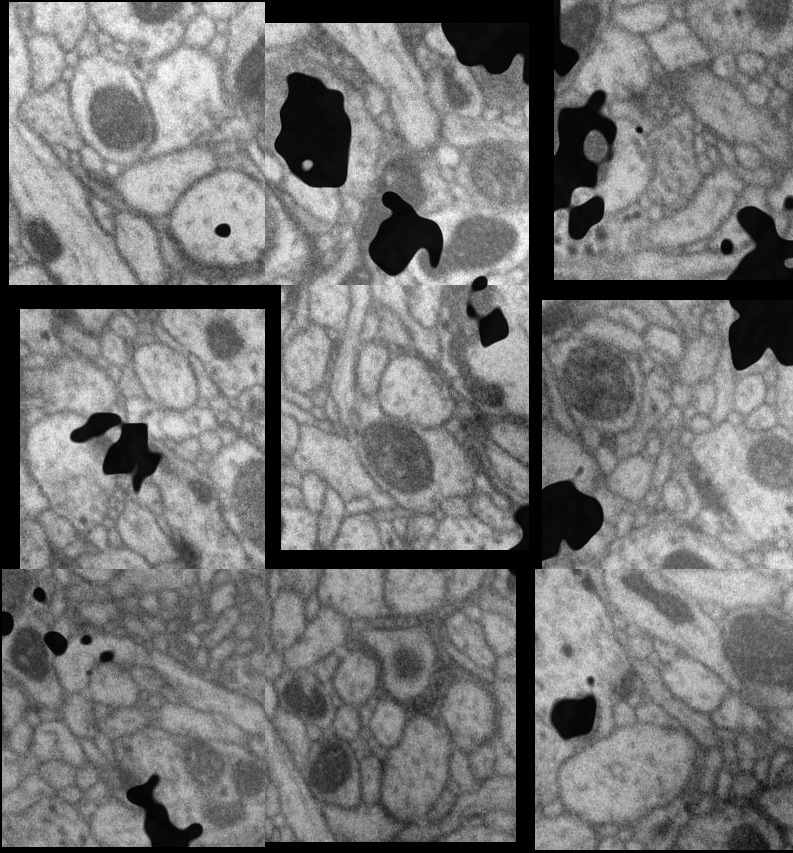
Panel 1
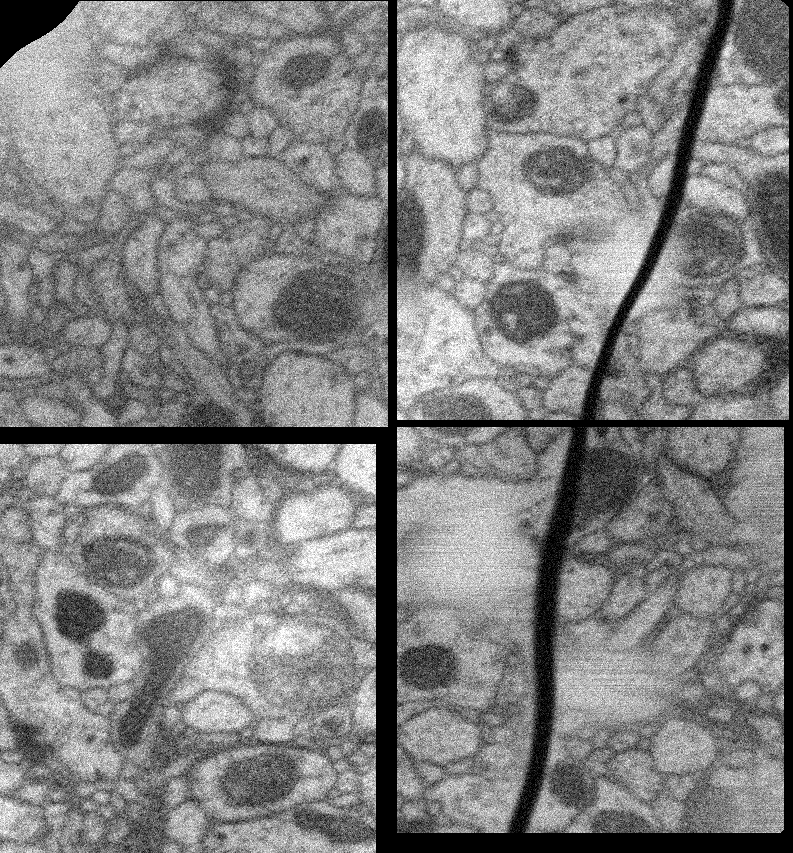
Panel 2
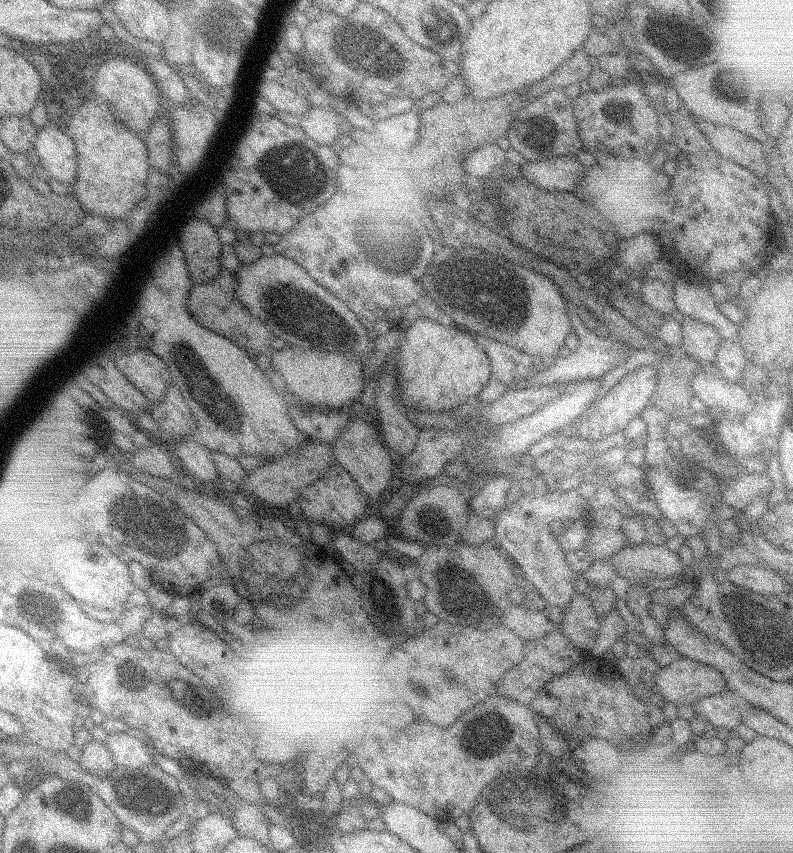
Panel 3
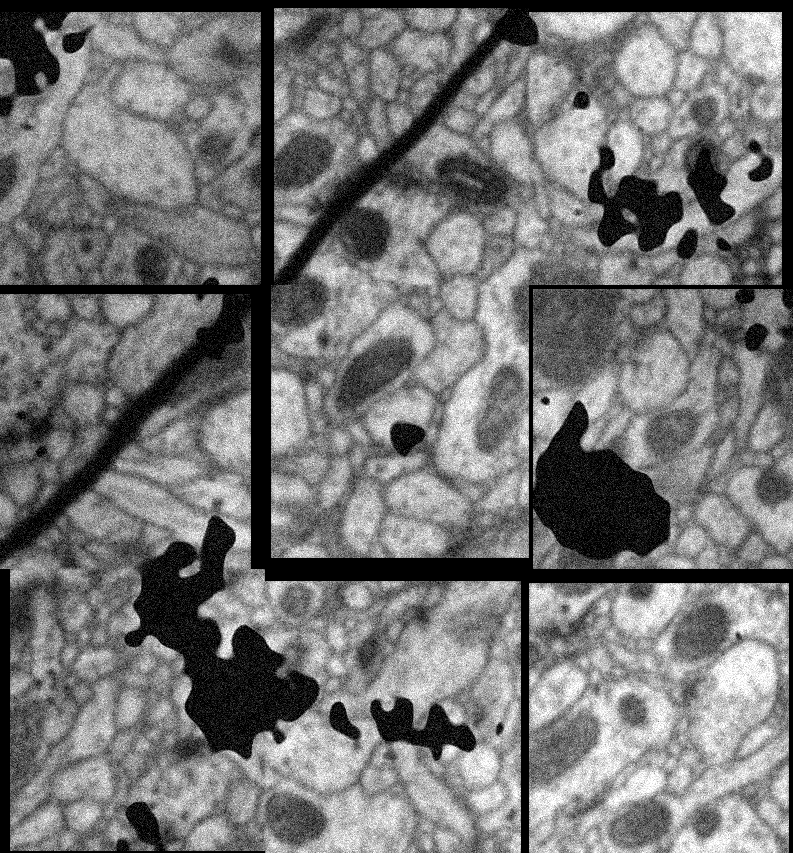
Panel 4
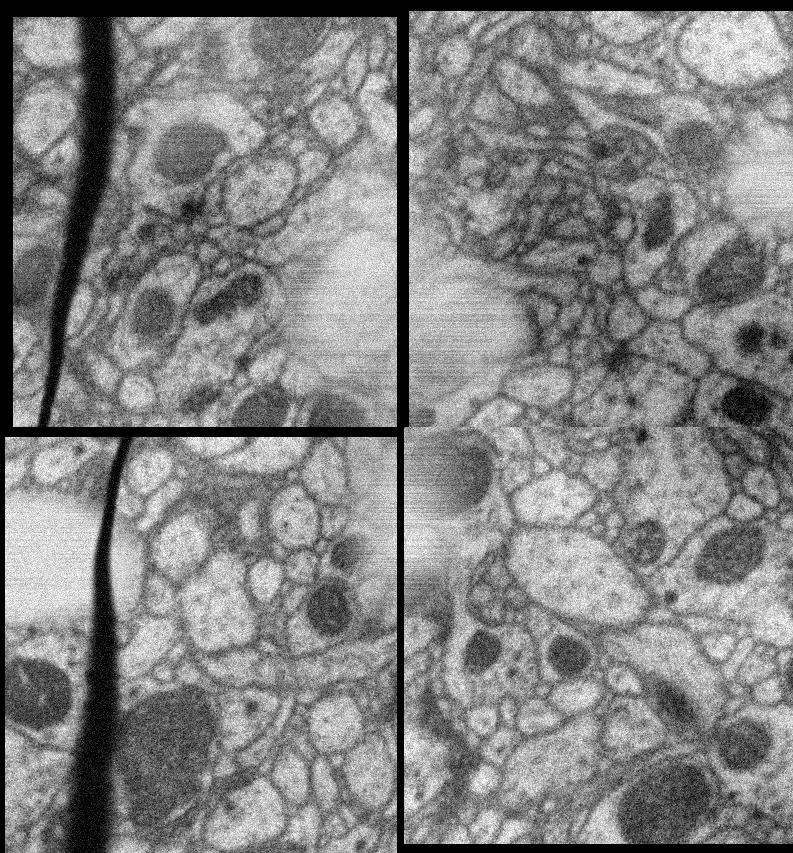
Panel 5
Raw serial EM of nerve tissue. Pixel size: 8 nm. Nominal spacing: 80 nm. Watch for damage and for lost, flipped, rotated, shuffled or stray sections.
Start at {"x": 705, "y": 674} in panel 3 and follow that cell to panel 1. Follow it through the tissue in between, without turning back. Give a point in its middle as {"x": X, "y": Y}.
{"x": 114, "y": 826}

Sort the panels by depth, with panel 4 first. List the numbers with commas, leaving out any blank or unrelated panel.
4, 3, 5, 2, 1

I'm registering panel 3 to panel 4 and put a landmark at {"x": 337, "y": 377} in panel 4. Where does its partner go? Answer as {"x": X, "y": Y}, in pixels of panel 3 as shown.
{"x": 364, "y": 328}

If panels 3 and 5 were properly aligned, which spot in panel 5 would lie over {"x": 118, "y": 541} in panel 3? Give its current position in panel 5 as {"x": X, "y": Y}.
{"x": 231, "y": 160}

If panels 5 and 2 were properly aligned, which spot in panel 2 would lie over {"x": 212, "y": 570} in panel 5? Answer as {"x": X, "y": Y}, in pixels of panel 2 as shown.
{"x": 736, "y": 399}

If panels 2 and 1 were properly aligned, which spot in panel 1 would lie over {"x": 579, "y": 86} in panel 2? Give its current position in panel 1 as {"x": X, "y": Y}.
{"x": 555, "y": 658}

